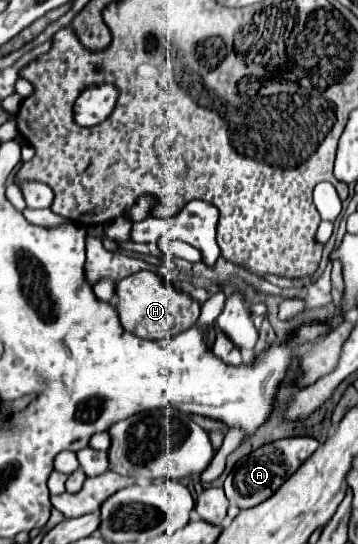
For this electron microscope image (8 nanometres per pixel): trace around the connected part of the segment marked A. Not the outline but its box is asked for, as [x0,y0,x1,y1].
[225,437,319,509]

